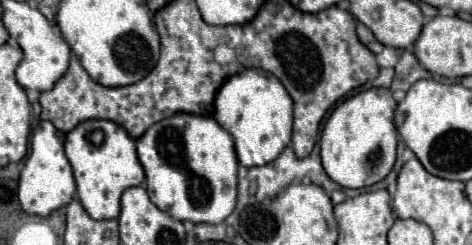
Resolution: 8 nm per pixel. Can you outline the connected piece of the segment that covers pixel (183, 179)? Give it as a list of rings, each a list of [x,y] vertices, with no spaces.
[[[177,113],[149,127],[137,139],[149,199],[177,221],[223,223],[235,209],[237,155],[233,137],[213,119]]]

